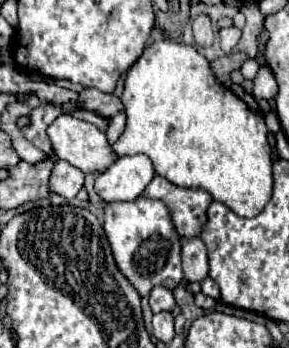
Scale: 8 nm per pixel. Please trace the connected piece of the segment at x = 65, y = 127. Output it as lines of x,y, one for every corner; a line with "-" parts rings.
72,114
58,116
52,122
52,126
48,126
48,138
52,142
54,158
66,160
72,166
80,168
82,172
104,172
116,160
116,156
114,156
108,140
106,140
106,134
102,130
98,130
94,124
78,120

